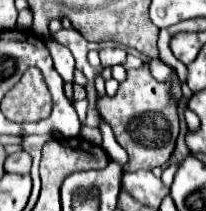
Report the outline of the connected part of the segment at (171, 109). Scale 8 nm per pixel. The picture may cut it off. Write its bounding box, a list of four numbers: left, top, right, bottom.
[96,63,180,171]

